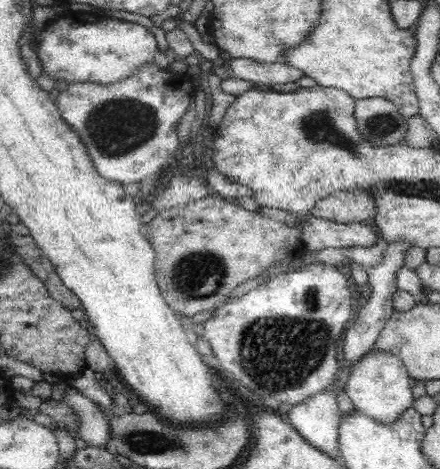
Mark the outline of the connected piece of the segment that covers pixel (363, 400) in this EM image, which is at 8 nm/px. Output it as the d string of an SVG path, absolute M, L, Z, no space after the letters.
M374 348L353 364L344 389L355 408L382 424L396 422L413 402L410 375L403 362L392 353L375 352Z

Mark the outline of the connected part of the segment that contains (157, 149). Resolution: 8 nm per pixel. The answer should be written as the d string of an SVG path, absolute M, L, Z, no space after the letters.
M154 63L144 64L133 75L117 83L93 82L71 83L57 97L57 107L66 125L77 132L78 138L86 144L94 169L102 178L119 183L140 183L146 176L158 175L172 160L174 150L180 148L176 124L193 104L195 91L190 75L177 74L170 69L160 69Z

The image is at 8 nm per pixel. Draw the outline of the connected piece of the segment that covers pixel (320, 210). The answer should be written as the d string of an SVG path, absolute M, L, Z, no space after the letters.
M356 187L354 191L339 191L327 195L313 206L312 213L316 218L344 225L347 223L372 225L374 201L376 199L372 197L372 191Z

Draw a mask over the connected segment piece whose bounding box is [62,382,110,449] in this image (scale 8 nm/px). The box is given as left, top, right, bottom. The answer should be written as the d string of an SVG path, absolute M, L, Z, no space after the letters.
M71 382L62 392L62 397L64 397L64 403L81 418L81 425L78 430L71 432L70 437L74 440L83 439L90 446L104 449L110 438L110 433L108 433L110 427L106 421L106 414L100 412L96 404L76 390Z

